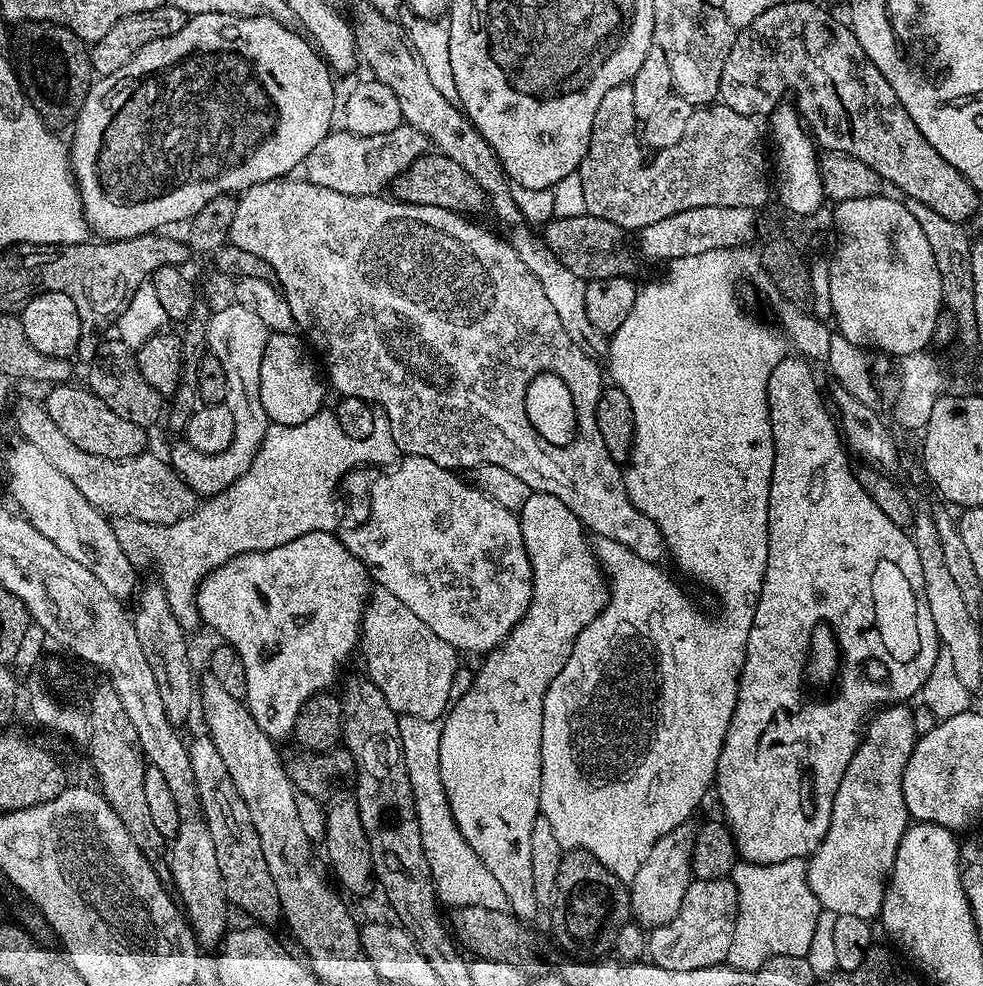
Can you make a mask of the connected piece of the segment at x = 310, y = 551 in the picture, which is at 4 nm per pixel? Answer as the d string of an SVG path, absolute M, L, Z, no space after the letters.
M307 532L294 542L261 552L247 552L230 558L205 576L196 590L196 610L201 621L209 624L242 658L246 666L248 712L273 741L291 737L302 706L311 696L327 692L333 686L336 667L357 651L364 605L370 595L368 569L350 550L343 539L332 532Z

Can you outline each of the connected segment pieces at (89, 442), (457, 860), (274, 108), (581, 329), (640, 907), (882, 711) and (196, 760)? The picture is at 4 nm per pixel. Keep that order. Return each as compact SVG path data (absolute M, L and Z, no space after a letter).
M60 382L49 387L46 407L50 418L54 418L58 430L62 430L62 434L66 434L66 438L70 438L74 446L86 450L86 454L102 454L102 458L115 460L139 456L145 451L145 429L134 426L134 422L126 422L126 418L114 414L114 410L110 410L110 406L106 406L106 402L102 402L93 392L89 392L87 387L75 388L73 384Z
M400 716L400 737L404 761L410 778L410 786L414 790L416 813L422 830L422 846L430 862L432 880L436 884L439 903L444 906L449 904L449 909L452 910L472 906L482 906L490 910L507 909L506 894L502 886L498 886L498 878L494 878L494 874L490 874L490 870L482 866L478 854L470 850L470 842L462 838L454 822L454 814L450 814L450 802L442 786L442 774L438 762L440 726L440 720Z
M198 14L197 16L189 16L188 24L182 26L182 30L178 30L178 34L170 34L170 38L158 38L154 42L150 42L146 46L142 46L142 50L138 50L138 54L134 54L134 58L130 58L130 62L126 62L126 66L122 66L122 70L118 70L109 76L99 77L89 88L84 104L80 108L80 114L74 121L74 127L71 129L72 140L70 139L70 159L72 162L72 177L76 180L76 186L80 189L80 200L84 204L84 216L88 220L88 227L93 233L96 232L97 237L104 240L125 240L126 238L134 238L135 236L145 236L148 232L156 232L164 230L167 224L176 224L179 220L183 222L191 221L194 214L198 214L198 210L202 210L202 206L206 206L206 202L210 202L210 198L218 198L225 194L240 194L244 189L254 186L258 182L266 182L267 180L278 180L287 177L289 174L303 165L304 159L310 154L310 150L314 150L314 146L318 146L318 142L322 142L322 138L326 138L328 133L333 131L332 111L337 111L338 96L336 100L336 92L332 89L333 73L330 71L328 64L325 63L324 57L316 51L315 47L299 31L291 32L289 25L282 20L275 20L272 16L231 16L230 14Z
M526 225L513 226L510 243L518 254L518 258L522 258L522 262L526 262L526 270L530 270L530 274L534 274L534 278L538 278L543 292L546 293L546 299L550 301L550 306L554 306L554 310L558 314L558 322L562 322L566 334L570 334L570 338L574 338L576 345L589 356L593 358L607 357L609 337L597 330L594 322L590 322L590 318L586 314L586 281L578 278L578 274L573 274L567 266L562 266L562 262L558 262L554 250L550 250L545 244L543 235L536 233L535 236Z
M685 822L662 834L658 842L646 854L646 862L638 869L638 874L630 882L628 897L632 903L632 916L635 923L645 930L651 930L670 922L686 898L686 890L694 879L692 870L692 850L696 843L696 828Z
M903 703L882 707L867 721L861 742L842 775L837 793L834 794L829 828L821 845L807 861L808 885L810 890L814 890L814 898L818 898L823 911L832 912L836 917L854 914L854 918L869 922L879 917L884 901L884 889L888 887L888 877L892 875L898 846L902 842L904 831L910 827L906 802L902 798L902 774L906 770L906 762L910 762L910 754L917 739L916 720L908 706Z
M201 734L193 740L189 739L187 746L192 777L196 783L196 798L200 801L200 811L210 830L210 838L214 838L218 870L225 880L224 895L233 909L241 908L246 915L256 919L253 921L257 925L272 926L282 916L280 899L262 854L262 842L258 842L258 834L250 822L250 810L246 810L246 802L242 802L242 794L234 786L212 737Z

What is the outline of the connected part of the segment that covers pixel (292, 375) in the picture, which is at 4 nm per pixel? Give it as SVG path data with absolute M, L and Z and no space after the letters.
M290 332L271 333L266 342L266 354L262 354L260 375L260 397L269 421L286 426L306 422L306 418L325 407L324 388L326 389L325 377L309 345L299 335Z

